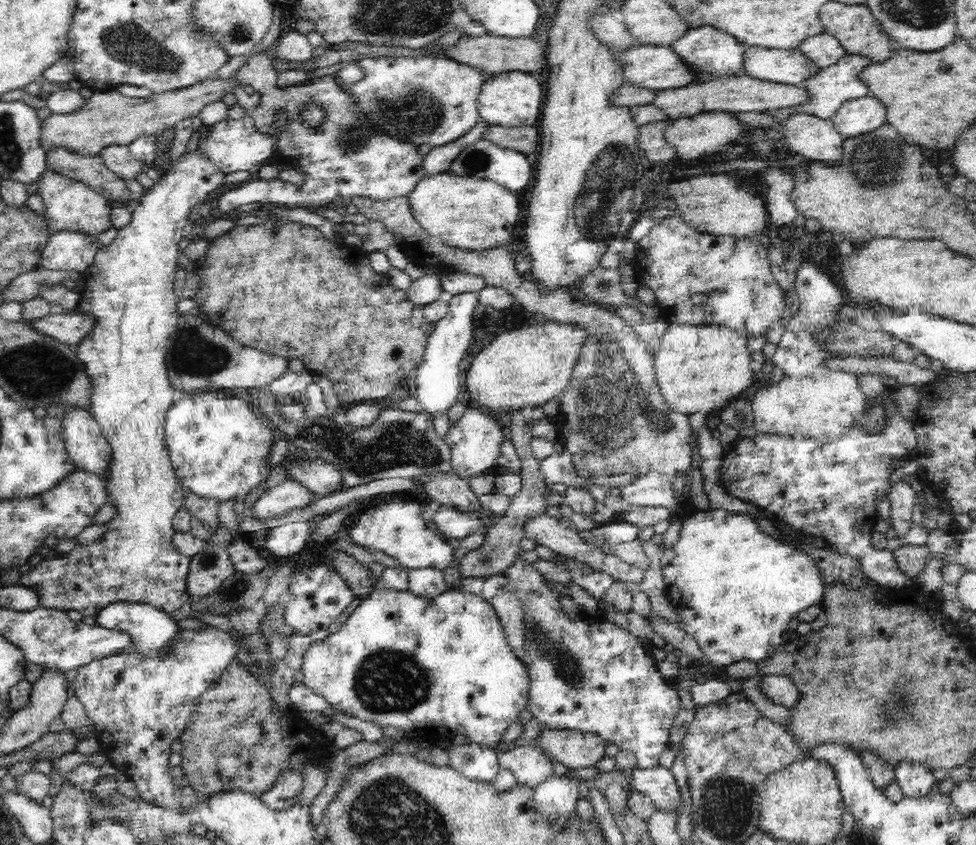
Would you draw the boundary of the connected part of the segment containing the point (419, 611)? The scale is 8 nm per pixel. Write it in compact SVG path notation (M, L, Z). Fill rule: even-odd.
M385 587L376 588L365 599L361 599L357 608L349 616L349 619L339 626L336 631L321 641L313 642L302 654L303 683L316 694L323 696L337 712L347 716L354 716L366 722L375 722L380 727L394 726L402 728L404 732L412 736L430 736L432 734L458 734L462 733L472 743L494 749L501 742L500 738L506 732L510 724L518 721L520 712L529 706L530 675L527 674L526 665L514 654L510 645L506 642L506 633L502 630L502 623L494 607L482 597L464 591L448 589L437 597L424 599L410 592L407 587L403 591L396 591Z

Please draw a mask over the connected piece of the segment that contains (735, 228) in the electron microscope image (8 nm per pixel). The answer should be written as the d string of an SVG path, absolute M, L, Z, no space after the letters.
M718 170L712 174L690 176L682 182L670 184L666 194L674 200L682 222L698 232L716 236L763 237L763 233L768 230L768 211L764 196L746 191L726 172Z

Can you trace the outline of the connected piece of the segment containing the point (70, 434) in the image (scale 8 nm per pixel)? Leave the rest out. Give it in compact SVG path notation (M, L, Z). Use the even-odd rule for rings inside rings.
M68 407L66 416L60 419L60 421L63 443L66 445L66 452L72 464L78 469L97 474L101 478L104 478L107 472L107 466L111 460L111 448L103 436L99 424L95 422L91 413L86 409Z

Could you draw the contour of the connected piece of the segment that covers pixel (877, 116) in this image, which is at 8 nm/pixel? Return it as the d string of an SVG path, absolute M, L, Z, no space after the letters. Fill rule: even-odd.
M868 95L842 104L831 122L843 138L866 134L886 124L886 108Z

